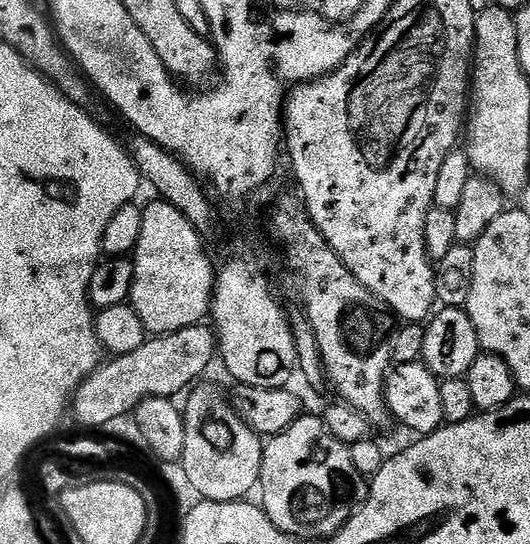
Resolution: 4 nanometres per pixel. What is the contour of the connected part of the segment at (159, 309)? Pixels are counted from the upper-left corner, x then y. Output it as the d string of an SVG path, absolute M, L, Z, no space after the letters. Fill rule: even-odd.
M156 201L143 210L143 233L139 233L139 245L133 252L133 293L131 305L143 317L143 325L150 336L170 335L179 329L198 326L201 319L210 314L213 305L213 289L215 286L215 266L205 252L206 240L193 227L175 206Z

